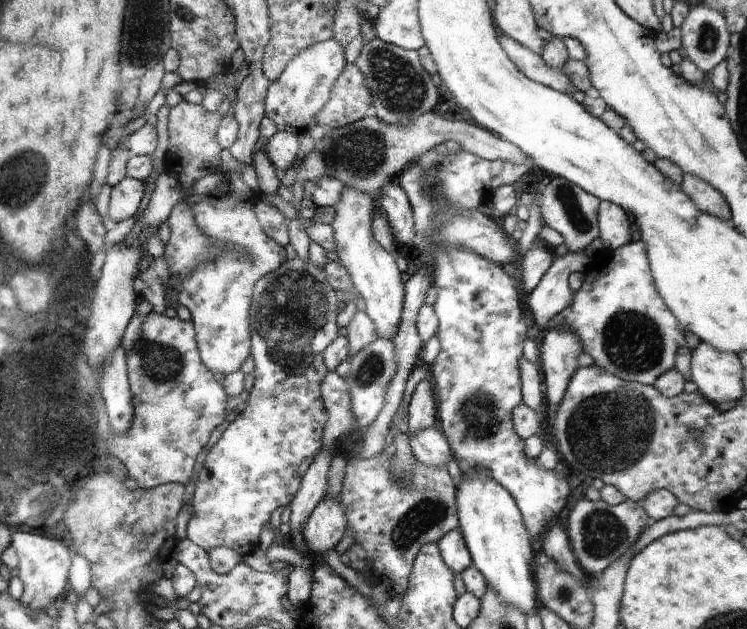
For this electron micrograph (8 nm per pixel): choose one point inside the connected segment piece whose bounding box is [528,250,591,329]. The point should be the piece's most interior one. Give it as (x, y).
(553, 294)

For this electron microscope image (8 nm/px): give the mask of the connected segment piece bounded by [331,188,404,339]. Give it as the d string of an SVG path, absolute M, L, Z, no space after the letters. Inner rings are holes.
M344 188L344 196L334 209L336 215L331 225L336 252L354 282L353 293L360 297L362 304L366 304L365 313L372 322L376 322L374 326L378 328L378 336L391 339L397 333L401 321L404 284L402 274L396 268L396 260L378 244L374 234L373 222L377 214L374 202L370 200L368 192L358 188Z

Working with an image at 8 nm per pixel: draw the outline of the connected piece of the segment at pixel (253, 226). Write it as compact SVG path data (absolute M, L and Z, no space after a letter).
M208 192L195 205L198 224L206 236L227 244L247 245L250 258L234 256L230 252L218 256L212 262L202 264L193 276L186 278L178 300L193 315L197 325L197 338L201 345L202 358L214 372L229 375L236 372L250 356L250 322L248 310L252 302L254 284L264 274L276 270L287 260L284 246L268 238L246 200L234 198L234 194Z

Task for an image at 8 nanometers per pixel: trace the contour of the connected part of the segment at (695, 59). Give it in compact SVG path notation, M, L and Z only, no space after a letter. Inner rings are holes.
M699 2L690 7L679 29L686 56L702 72L707 73L727 57L730 32L721 12Z

